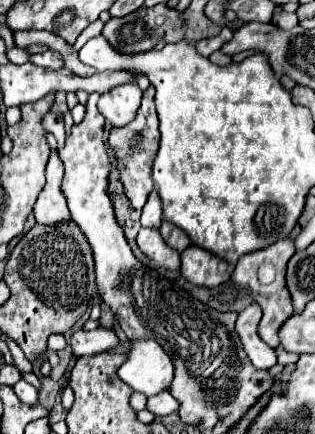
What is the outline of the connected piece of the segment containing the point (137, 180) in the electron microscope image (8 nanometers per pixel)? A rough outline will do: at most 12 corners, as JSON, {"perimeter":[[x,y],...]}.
{"perimeter":[[155,88],[143,92],[135,120],[111,128],[109,146],[127,140],[119,178],[131,208],[153,190],[159,148]]}

